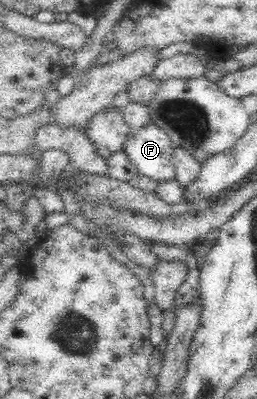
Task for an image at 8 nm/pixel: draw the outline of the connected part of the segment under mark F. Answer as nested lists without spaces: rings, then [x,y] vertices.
[[[150,122],[135,134],[127,133],[123,151],[140,175],[168,183],[178,181],[172,159],[173,146],[168,134]]]

